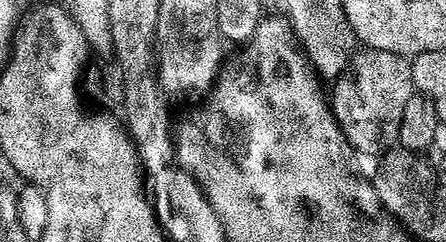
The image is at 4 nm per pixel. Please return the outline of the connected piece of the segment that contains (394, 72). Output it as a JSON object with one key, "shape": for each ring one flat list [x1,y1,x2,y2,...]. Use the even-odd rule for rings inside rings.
{"shape":[[366,47,356,48,347,66,334,78,329,91,329,108,344,142,359,153,382,155,399,140,401,115,405,103,415,93,411,61,393,51,377,51]]}

